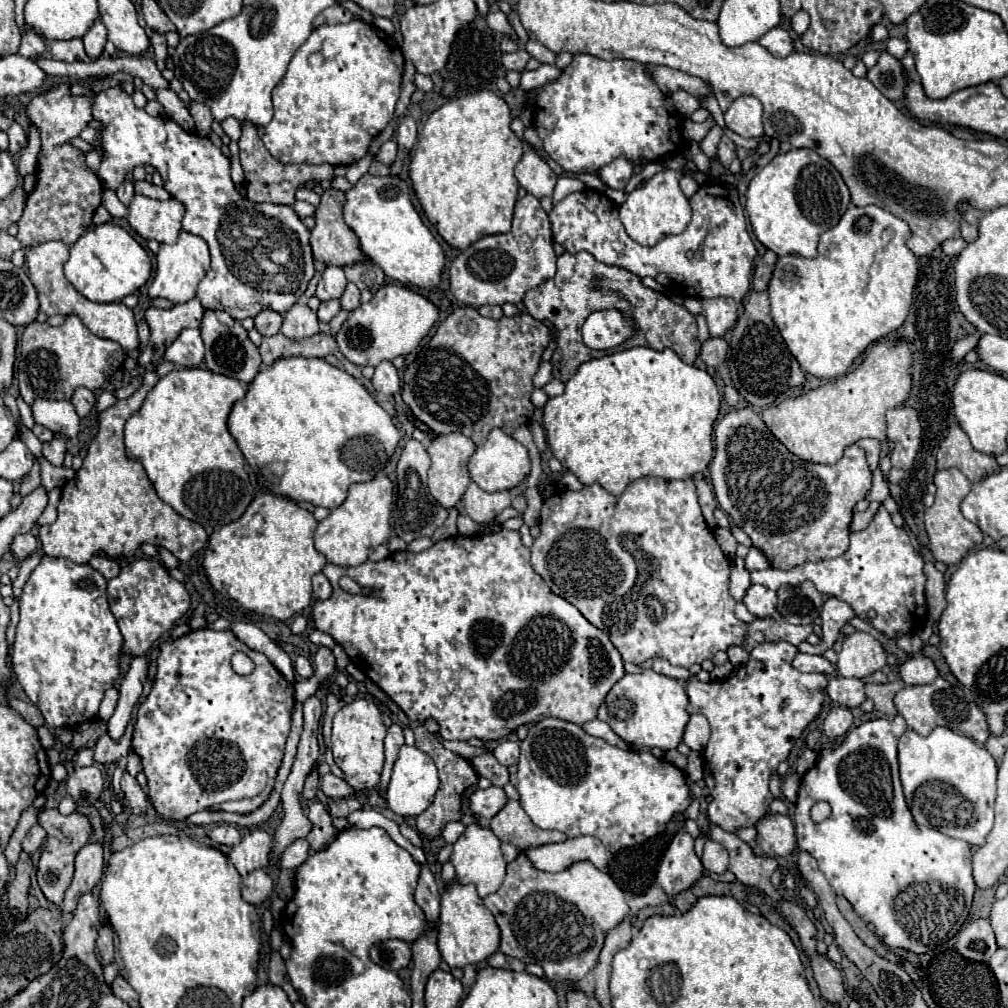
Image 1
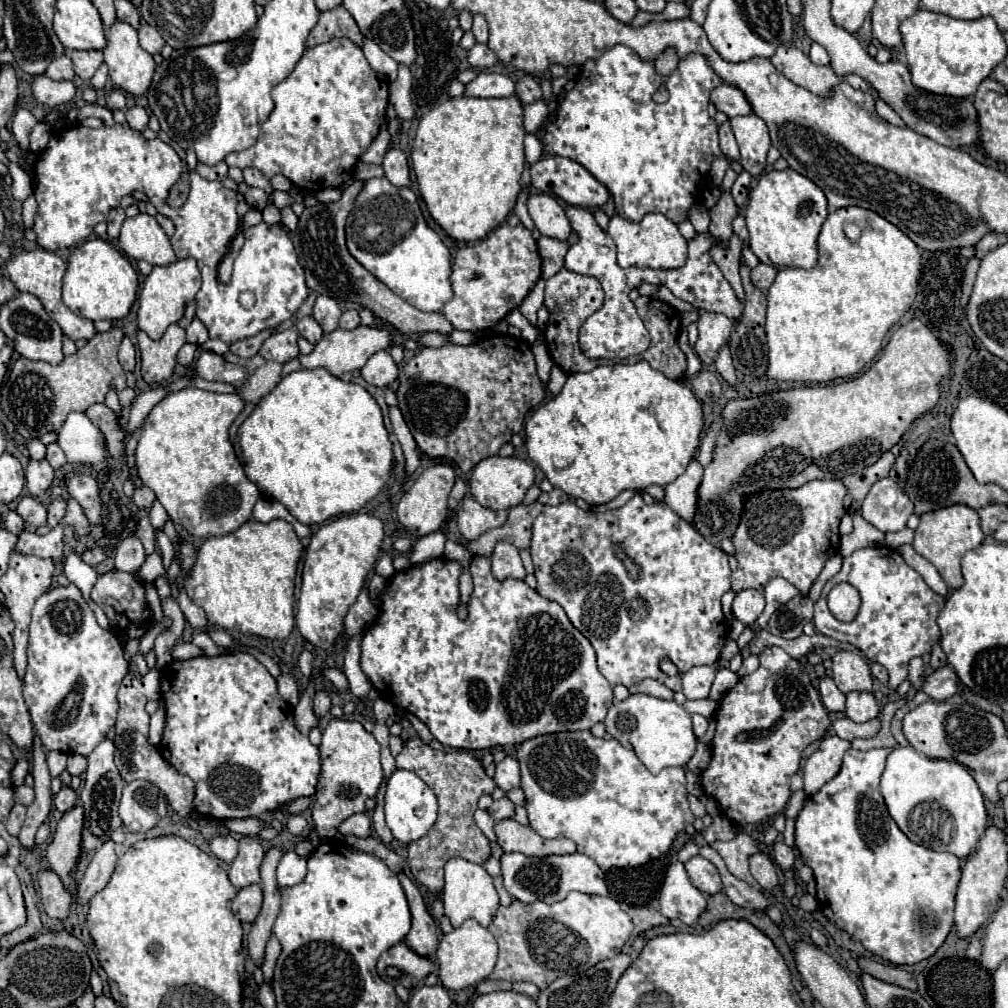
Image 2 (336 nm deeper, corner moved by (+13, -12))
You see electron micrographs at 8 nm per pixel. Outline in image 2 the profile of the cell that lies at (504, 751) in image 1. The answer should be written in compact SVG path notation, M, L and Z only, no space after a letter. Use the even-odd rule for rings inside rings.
M506 756L502 762L496 764L496 774L494 774L494 782L498 784L498 788L502 788L504 792L520 788L520 766L516 758Z

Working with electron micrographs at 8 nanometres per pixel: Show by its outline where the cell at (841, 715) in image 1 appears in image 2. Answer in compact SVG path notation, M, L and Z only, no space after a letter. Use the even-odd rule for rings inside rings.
M826 736L820 748L804 764L804 792L816 794L830 778L834 778L842 766L842 756L850 748L850 742L838 736Z

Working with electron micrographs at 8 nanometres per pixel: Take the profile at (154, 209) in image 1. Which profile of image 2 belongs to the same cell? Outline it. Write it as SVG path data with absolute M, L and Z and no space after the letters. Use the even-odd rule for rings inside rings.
M138 214L136 218L124 220L122 232L120 232L120 248L128 254L128 258L146 260L152 266L168 266L168 264L176 262L176 254L170 246L170 238L164 234L164 230L156 222L156 218L152 218L148 214Z

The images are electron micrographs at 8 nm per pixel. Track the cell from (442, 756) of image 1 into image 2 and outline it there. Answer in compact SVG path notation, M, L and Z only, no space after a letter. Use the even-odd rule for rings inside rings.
M420 738L404 742L402 752L396 756L396 768L418 774L438 796L438 820L434 828L416 842L408 844L408 866L414 878L424 884L432 894L442 892L444 864L450 858L464 858L474 864L484 864L490 858L490 842L474 822L474 810L482 794L492 794L494 780L484 772L484 766L468 752L434 750Z

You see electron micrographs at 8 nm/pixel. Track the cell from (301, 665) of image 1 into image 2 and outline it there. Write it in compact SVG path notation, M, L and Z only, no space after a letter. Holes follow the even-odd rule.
M284 674L278 676L276 682L278 682L278 692L280 692L280 696L282 696L288 704L296 706L296 704L298 704L298 686L296 686L296 682L294 682L290 676L284 676Z

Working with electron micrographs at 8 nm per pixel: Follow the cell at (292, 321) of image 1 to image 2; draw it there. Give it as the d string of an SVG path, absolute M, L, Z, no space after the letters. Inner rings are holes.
M290 328L290 330L284 330L284 332L278 332L278 334L272 334L260 348L260 356L266 358L266 360L274 360L274 362L288 362L292 358L296 358L300 352L298 352L298 344L296 344L296 330Z

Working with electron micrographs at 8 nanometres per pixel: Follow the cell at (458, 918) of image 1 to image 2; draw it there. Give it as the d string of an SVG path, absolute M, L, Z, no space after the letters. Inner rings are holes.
M470 918L460 928L442 936L436 952L438 978L442 986L446 986L448 990L462 990L474 986L490 976L490 972L496 966L496 958L498 958L498 946L494 936L490 934L488 928L482 928L474 918Z

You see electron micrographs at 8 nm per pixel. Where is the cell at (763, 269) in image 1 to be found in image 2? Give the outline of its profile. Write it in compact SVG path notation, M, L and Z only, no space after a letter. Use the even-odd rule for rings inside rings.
M758 264L754 270L752 270L752 284L756 288L760 288L762 292L768 292L768 288L772 286L774 278L776 278L776 272L778 268L776 266L768 266L768 264Z

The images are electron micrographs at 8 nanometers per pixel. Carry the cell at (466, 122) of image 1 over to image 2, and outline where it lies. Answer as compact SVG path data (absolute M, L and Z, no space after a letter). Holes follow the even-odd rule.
M518 96L510 98L450 98L420 118L414 146L412 164L418 178L420 194L434 216L434 220L456 240L486 238L496 226L504 222L516 204L522 190L520 178L524 170L524 106Z

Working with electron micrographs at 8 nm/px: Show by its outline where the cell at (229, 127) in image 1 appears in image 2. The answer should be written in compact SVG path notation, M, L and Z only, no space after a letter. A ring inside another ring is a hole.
M246 168L246 170L244 170L244 182L246 182L248 186L256 186L256 188L262 188L262 190L266 190L266 192L272 192L270 182L268 182L268 180L262 176L262 172L256 170L256 168Z

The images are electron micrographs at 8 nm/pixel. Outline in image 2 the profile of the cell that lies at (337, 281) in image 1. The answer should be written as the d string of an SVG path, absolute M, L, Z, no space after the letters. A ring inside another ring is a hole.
M318 296L312 316L322 326L324 332L332 332L332 330L338 328L338 320L342 316L342 310L336 304L336 300L332 300L328 296Z

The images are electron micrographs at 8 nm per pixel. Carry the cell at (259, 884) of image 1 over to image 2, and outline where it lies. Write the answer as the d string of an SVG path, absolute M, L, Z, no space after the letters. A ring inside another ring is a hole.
M258 884L238 890L238 896L232 902L232 912L240 922L254 922L262 906L262 888Z

